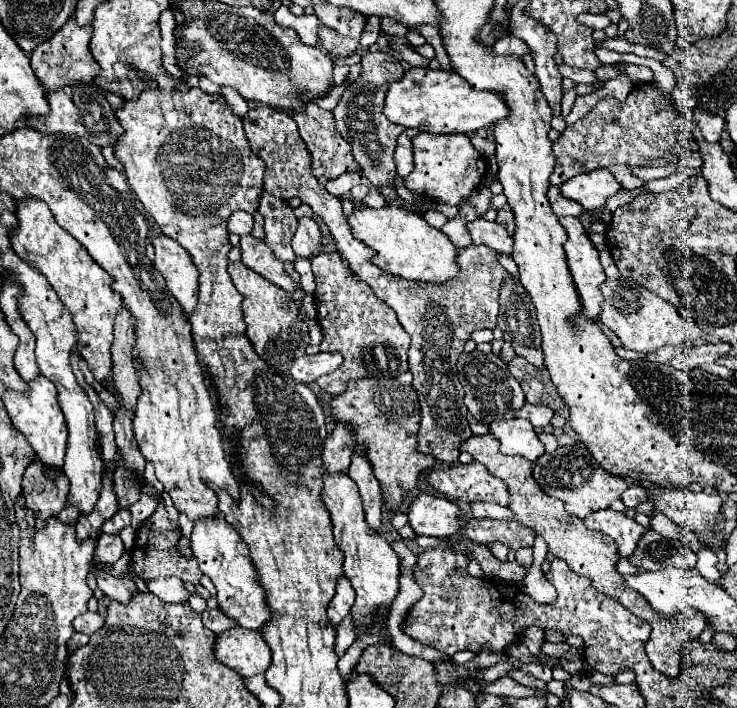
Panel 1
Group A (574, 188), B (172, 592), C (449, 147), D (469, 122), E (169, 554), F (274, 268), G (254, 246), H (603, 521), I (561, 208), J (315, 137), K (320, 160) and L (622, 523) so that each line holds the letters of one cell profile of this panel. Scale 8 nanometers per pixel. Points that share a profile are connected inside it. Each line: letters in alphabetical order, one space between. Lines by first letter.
A
B
C
D
E
F G
H L
I
J K

